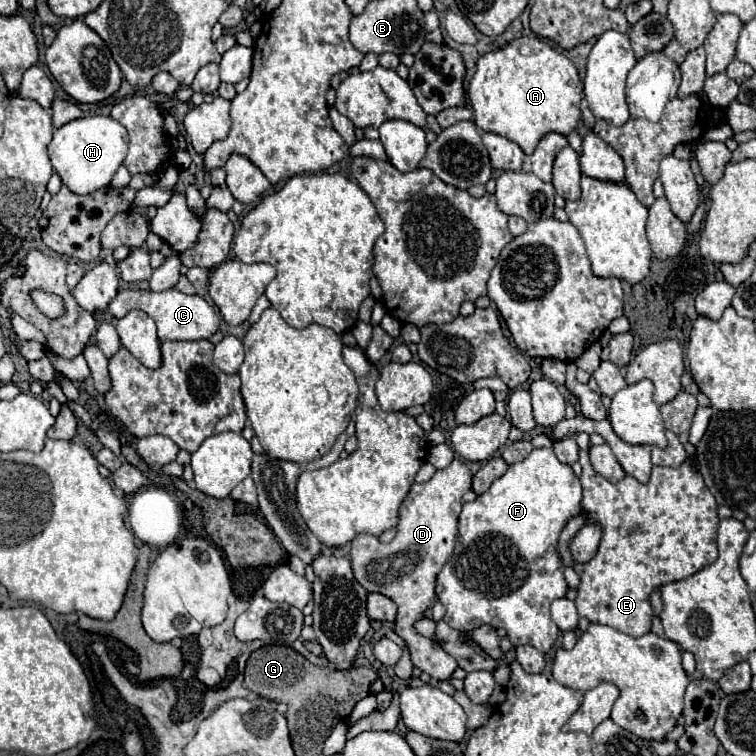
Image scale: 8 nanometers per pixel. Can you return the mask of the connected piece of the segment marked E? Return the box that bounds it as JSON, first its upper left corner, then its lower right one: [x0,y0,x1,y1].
[558,449,720,637]

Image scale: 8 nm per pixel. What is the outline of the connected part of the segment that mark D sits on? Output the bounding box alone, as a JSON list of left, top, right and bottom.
[350,459,470,681]

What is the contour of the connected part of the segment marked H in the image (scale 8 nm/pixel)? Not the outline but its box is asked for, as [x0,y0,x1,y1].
[48,115,128,195]

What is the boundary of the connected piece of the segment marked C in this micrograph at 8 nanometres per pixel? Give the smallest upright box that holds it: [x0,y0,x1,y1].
[108,289,220,341]

